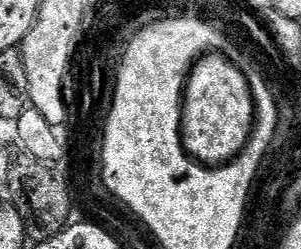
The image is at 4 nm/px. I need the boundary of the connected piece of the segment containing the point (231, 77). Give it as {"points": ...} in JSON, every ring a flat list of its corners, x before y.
{"points":[[208,54,195,62,183,93,183,149,204,166,230,164,251,141,255,99,245,74,231,60]]}

